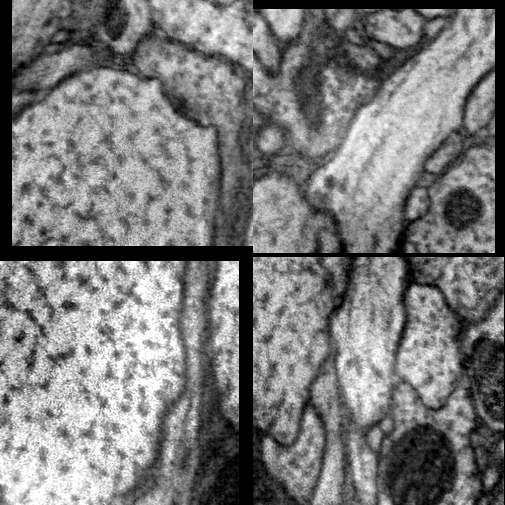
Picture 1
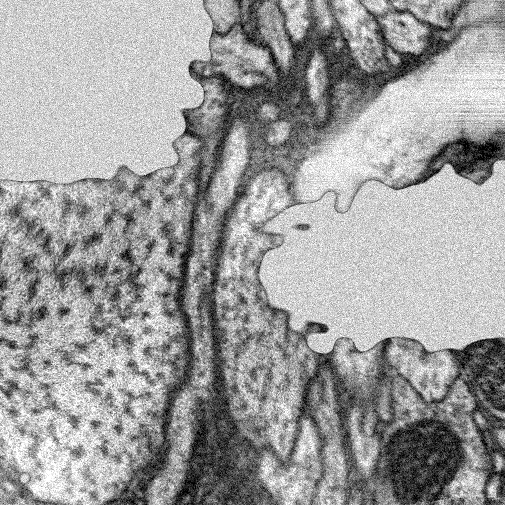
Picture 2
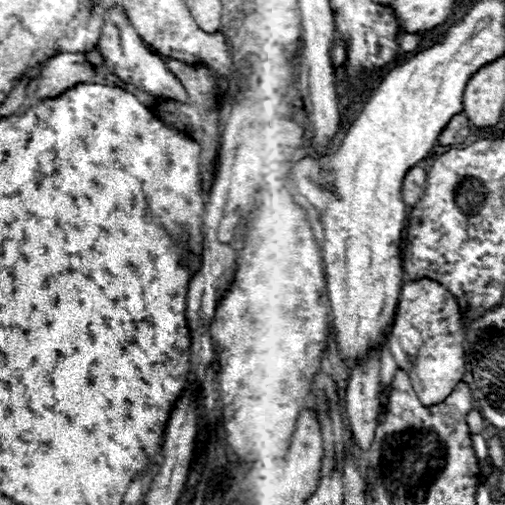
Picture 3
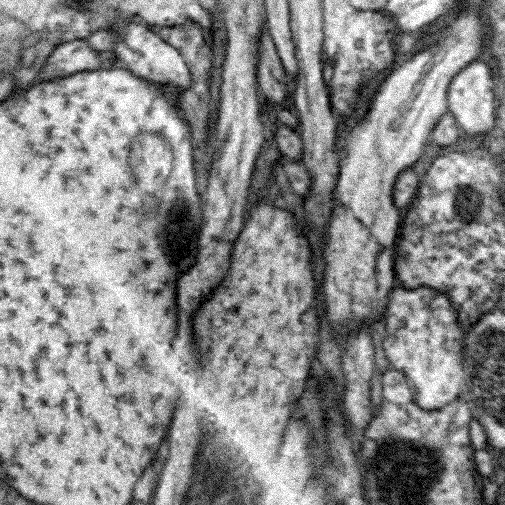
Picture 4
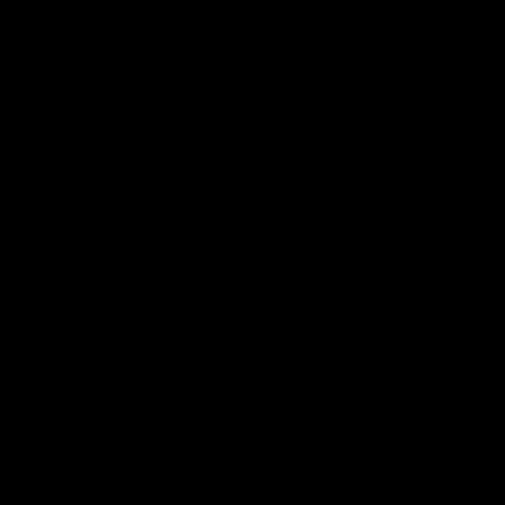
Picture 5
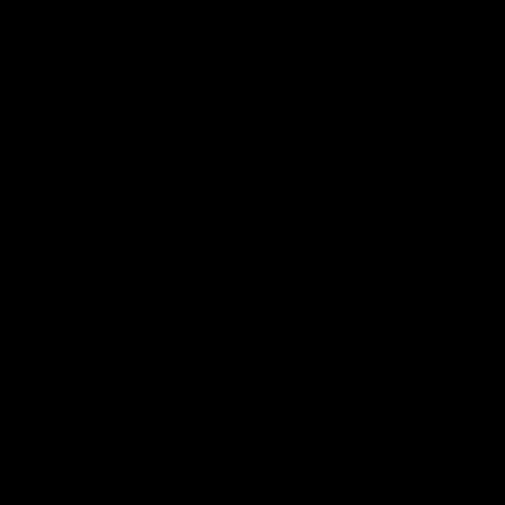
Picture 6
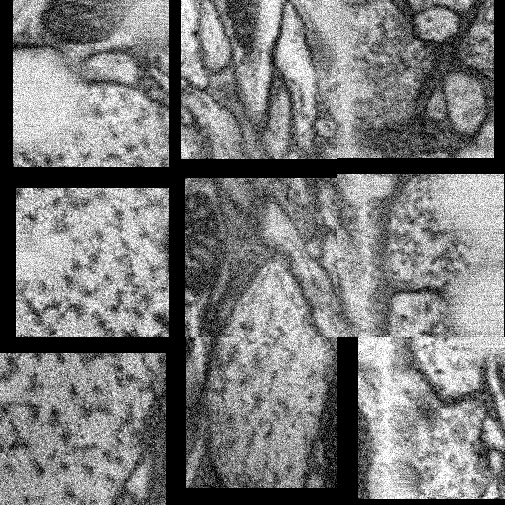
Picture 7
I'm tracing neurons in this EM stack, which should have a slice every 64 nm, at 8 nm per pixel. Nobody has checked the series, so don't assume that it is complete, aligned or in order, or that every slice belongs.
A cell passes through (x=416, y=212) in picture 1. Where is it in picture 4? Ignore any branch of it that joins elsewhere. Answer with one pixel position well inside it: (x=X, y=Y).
(x=403, y=191)

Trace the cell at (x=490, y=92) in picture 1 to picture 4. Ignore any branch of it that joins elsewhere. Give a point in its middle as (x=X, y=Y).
(x=471, y=99)

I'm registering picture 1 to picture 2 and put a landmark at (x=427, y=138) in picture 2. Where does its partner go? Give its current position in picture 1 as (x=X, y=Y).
(x=422, y=132)

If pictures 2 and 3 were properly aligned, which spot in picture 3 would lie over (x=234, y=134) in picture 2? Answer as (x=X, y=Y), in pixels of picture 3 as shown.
(x=237, y=140)

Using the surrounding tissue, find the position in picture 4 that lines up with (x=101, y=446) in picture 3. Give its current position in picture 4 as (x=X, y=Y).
(x=113, y=448)

